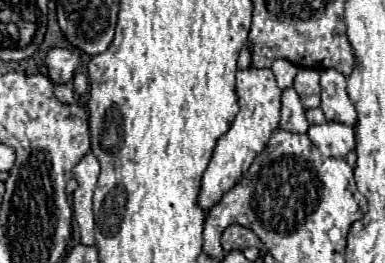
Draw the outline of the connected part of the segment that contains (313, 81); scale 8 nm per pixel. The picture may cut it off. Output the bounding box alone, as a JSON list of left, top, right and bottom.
[294,69,320,109]

